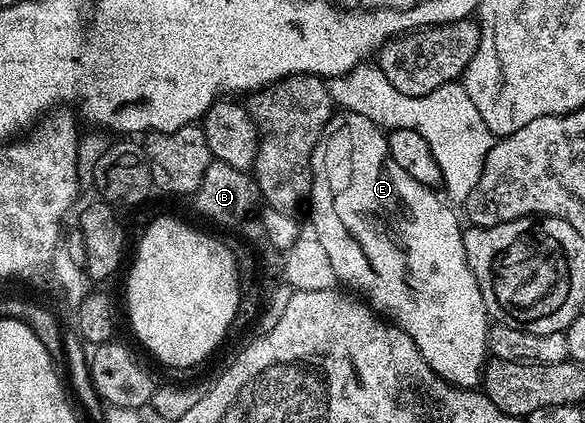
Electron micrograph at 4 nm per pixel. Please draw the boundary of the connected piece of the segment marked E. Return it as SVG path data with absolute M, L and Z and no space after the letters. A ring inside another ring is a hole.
M350 112L332 113L329 124L324 128L323 135L319 137L317 144L313 148L313 156L311 157L309 214L311 210L311 222L315 225L313 236L321 244L321 248L325 248L325 252L329 256L329 264L333 264L336 279L348 291L362 296L376 314L404 330L409 336L409 340L413 340L413 344L417 346L417 352L421 352L421 356L429 364L429 368L433 368L433 372L437 372L437 376L441 376L455 386L475 388L480 385L483 367L489 361L489 347L487 345L489 319L487 309L483 303L481 288L477 288L477 280L467 263L467 253L463 243L464 227L459 226L458 216L450 210L452 207L442 197L439 199L435 193L436 191L432 187L413 180L413 176L409 176L409 172L405 172L405 168L401 168L401 164L397 164L397 160L393 160L393 156L387 147L387 134L376 122L360 114Z

